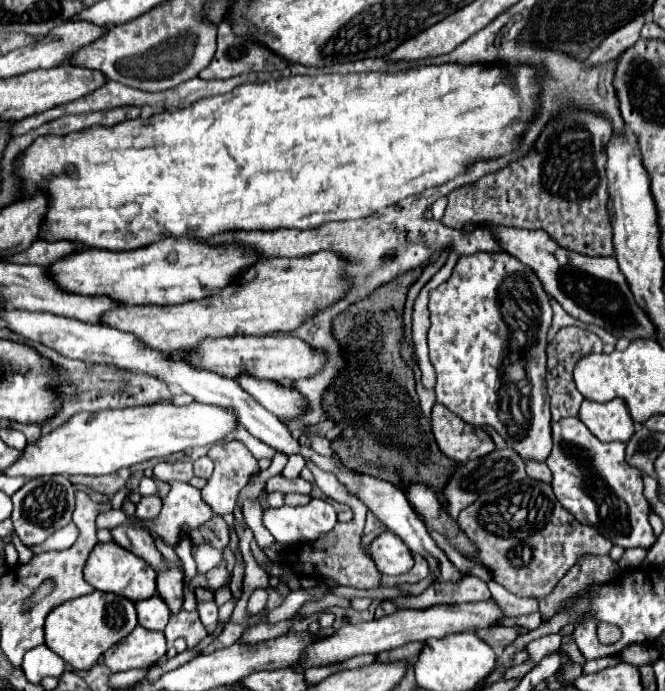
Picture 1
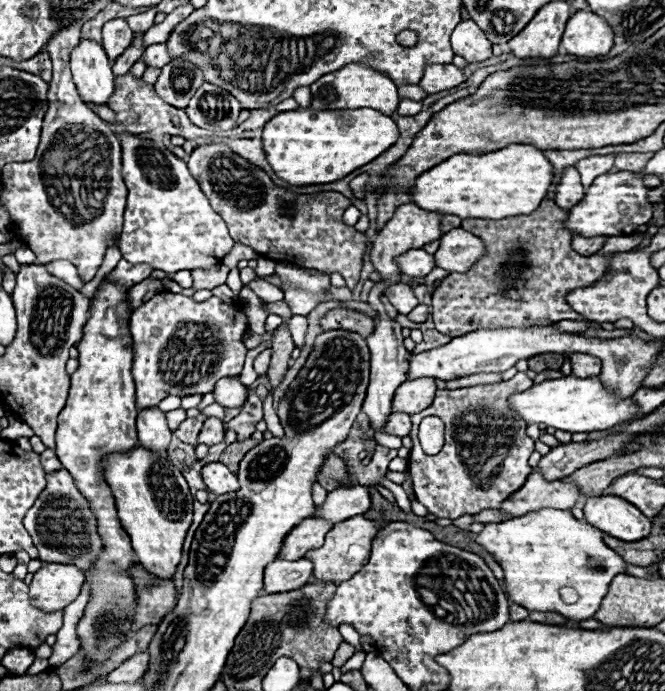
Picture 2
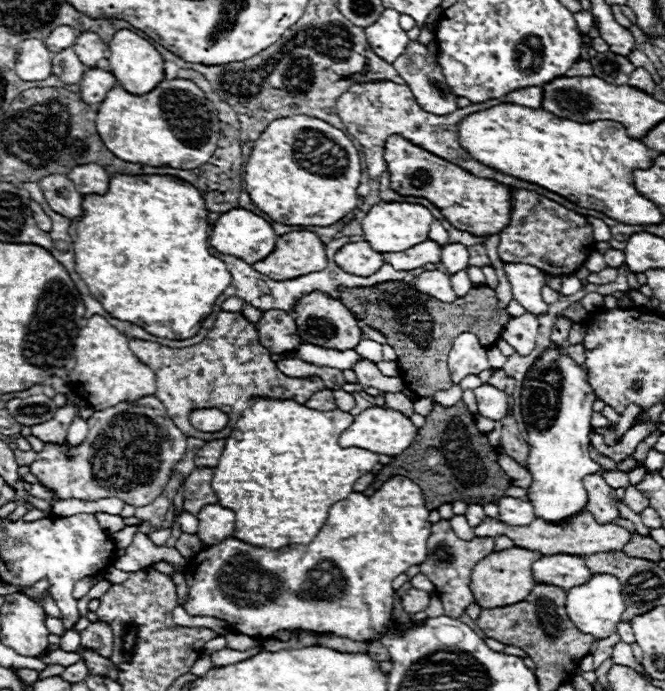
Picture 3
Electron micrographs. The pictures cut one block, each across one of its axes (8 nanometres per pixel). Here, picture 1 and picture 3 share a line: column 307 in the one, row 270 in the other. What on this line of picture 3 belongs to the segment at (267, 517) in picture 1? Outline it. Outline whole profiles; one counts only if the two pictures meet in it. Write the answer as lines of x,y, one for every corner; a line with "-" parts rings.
505,263
504,272
514,298
532,314
546,314
548,304
542,300
540,290
546,284
546,274
542,270
524,263

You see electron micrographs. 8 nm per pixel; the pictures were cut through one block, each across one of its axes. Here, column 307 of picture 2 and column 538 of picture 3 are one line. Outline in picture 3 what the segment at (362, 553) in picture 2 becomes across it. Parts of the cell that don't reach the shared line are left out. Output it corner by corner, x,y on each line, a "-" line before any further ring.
510,548
502,552
494,552
480,560
470,576
470,590
474,594
474,602
480,608
502,608
516,602
522,602
530,590
536,586
532,580
532,564
542,558
542,554
530,554
530,550

